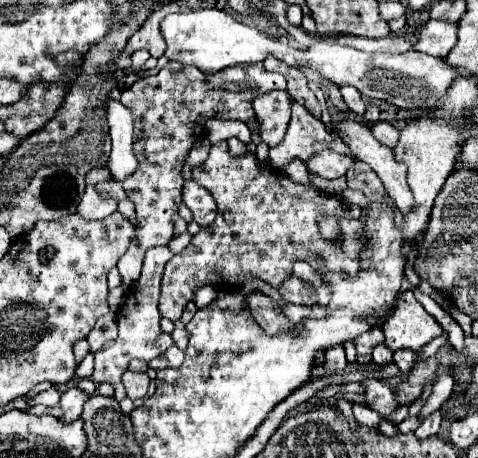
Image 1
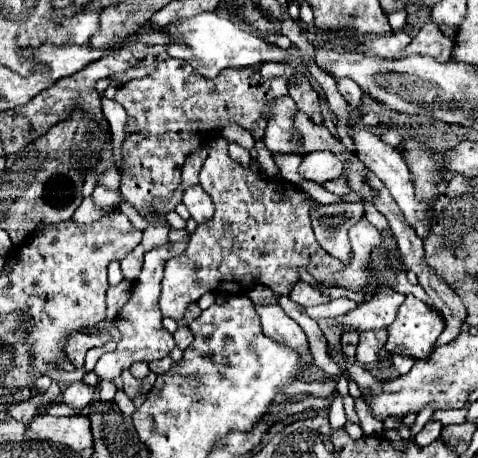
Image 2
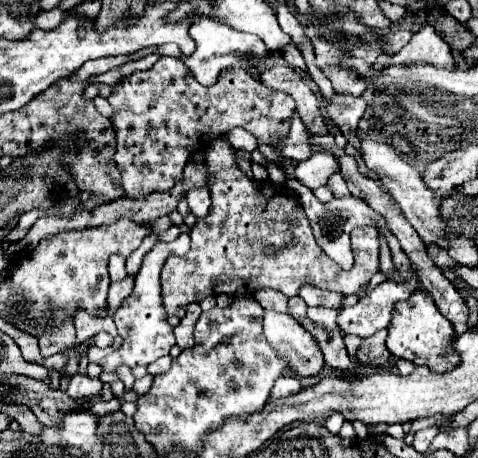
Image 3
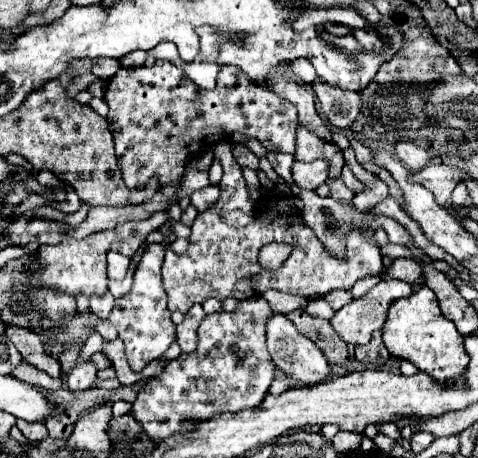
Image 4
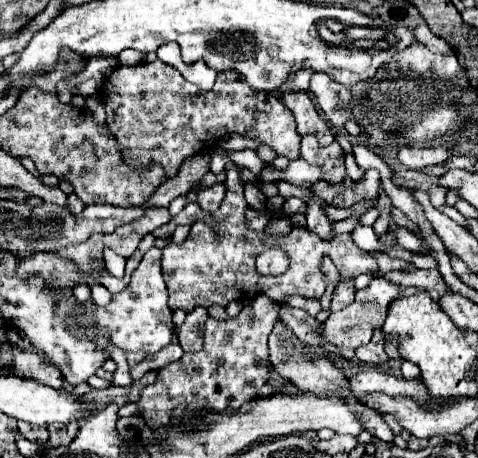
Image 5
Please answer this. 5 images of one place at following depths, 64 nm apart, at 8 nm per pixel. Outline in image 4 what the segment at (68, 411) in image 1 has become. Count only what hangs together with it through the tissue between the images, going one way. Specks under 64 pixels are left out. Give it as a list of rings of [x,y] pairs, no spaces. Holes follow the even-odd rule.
[[[78,358],[76,368],[66,378],[66,382],[68,382],[70,392],[84,392],[84,390],[96,388],[96,368],[94,368],[94,364]]]

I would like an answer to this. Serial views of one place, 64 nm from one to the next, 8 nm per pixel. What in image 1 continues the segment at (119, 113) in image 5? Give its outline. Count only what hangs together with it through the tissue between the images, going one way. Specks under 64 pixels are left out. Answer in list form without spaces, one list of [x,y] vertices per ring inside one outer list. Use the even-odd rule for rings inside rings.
[[[168,62],[156,76],[144,78],[136,84],[132,84],[130,88],[122,90],[122,104],[128,106],[134,114],[134,152],[138,158],[138,170],[124,180],[124,190],[128,192],[128,198],[134,202],[136,206],[136,216],[138,216],[138,224],[136,224],[136,236],[132,240],[132,244],[128,246],[128,250],[124,252],[124,256],[120,256],[118,260],[118,270],[122,276],[122,284],[124,286],[132,286],[138,278],[140,278],[140,270],[142,270],[142,262],[146,256],[146,250],[152,246],[166,246],[172,236],[174,236],[174,222],[172,218],[178,214],[178,206],[182,204],[182,164],[192,148],[192,144],[198,140],[198,130],[204,126],[206,118],[230,118],[230,120],[242,120],[244,124],[248,124],[248,128],[252,132],[258,132],[258,124],[256,124],[256,114],[252,110],[252,98],[256,94],[268,92],[268,90],[286,90],[286,78],[282,74],[274,74],[268,72],[262,62],[260,64],[248,64],[248,66],[232,66],[232,68],[224,68],[222,72],[216,74],[202,74],[196,66],[184,66],[178,62]],[[222,82],[240,82],[240,84],[250,84],[252,92],[228,92],[222,90],[220,84]]]

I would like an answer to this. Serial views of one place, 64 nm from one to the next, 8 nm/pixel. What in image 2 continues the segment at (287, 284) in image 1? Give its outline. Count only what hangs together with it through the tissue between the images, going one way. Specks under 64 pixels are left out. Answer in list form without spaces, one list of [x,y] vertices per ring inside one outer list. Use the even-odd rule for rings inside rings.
[[[296,282],[288,294],[296,304],[300,306],[316,306],[316,304],[326,304],[328,298],[322,296],[316,288],[312,288],[306,282]]]

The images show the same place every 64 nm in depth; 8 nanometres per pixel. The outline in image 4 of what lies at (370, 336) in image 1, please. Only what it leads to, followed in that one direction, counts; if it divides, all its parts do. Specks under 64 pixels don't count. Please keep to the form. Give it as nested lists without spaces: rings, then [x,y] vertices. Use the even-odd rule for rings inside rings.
[[[374,332],[372,340],[368,344],[356,346],[356,358],[360,362],[366,364],[374,364],[374,366],[384,366],[386,360],[390,358],[388,348],[384,348],[384,340],[382,340],[382,332]]]

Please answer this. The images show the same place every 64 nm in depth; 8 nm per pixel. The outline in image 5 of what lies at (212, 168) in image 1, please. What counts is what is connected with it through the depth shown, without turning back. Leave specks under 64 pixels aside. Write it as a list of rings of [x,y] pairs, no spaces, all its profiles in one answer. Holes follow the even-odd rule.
[[[230,160],[226,162],[224,186],[226,186],[226,196],[220,208],[210,214],[214,226],[206,224],[204,220],[196,220],[192,224],[188,238],[182,244],[168,244],[162,250],[162,274],[170,294],[168,300],[170,310],[180,308],[184,312],[190,312],[194,306],[210,306],[210,304],[226,306],[230,300],[248,302],[258,294],[266,294],[276,302],[284,300],[290,294],[320,298],[328,286],[320,266],[324,258],[330,258],[336,264],[340,272],[340,282],[354,280],[360,274],[372,274],[378,270],[376,256],[372,252],[358,248],[352,240],[351,233],[343,233],[335,236],[330,242],[324,242],[314,232],[308,232],[308,228],[298,228],[298,226],[294,226],[284,236],[268,236],[266,232],[252,230],[246,224],[246,210],[250,206],[246,204],[244,198],[240,172],[236,164]],[[268,246],[280,246],[288,252],[290,266],[280,276],[262,276],[260,272],[256,272],[254,260],[260,254],[260,248],[268,248]]]

